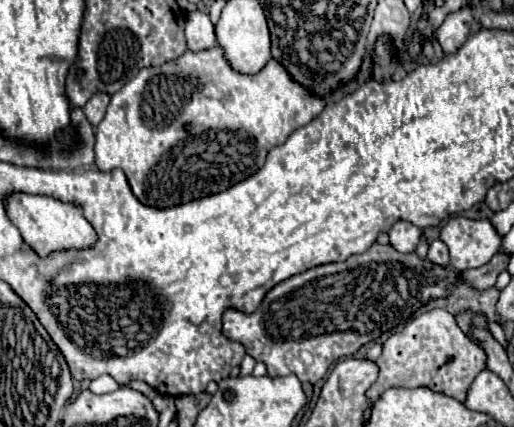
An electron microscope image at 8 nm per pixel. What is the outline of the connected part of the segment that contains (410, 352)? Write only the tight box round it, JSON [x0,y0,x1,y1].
[366,308,486,402]

